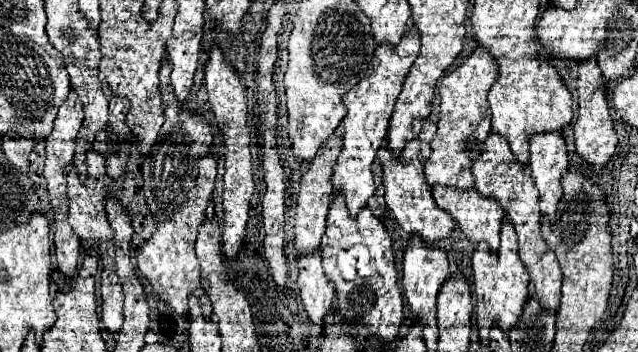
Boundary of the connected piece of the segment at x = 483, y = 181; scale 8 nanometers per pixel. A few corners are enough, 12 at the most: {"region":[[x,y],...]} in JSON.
{"region":[[502,136],[472,166],[476,190],[516,228],[530,296],[560,304],[562,272],[540,236],[538,190]]}

